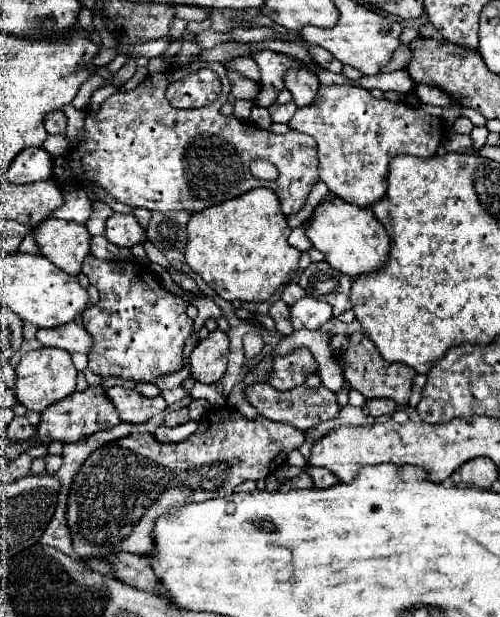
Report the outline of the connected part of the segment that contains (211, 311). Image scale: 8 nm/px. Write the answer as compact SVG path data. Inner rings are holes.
M183 296L183 300L189 300L197 310L199 310L199 316L195 318L195 330L199 330L203 324L205 324L205 320L207 318L219 318L221 316L221 310L217 308L217 304L209 298L209 296L205 296L205 298L191 298L191 296Z

